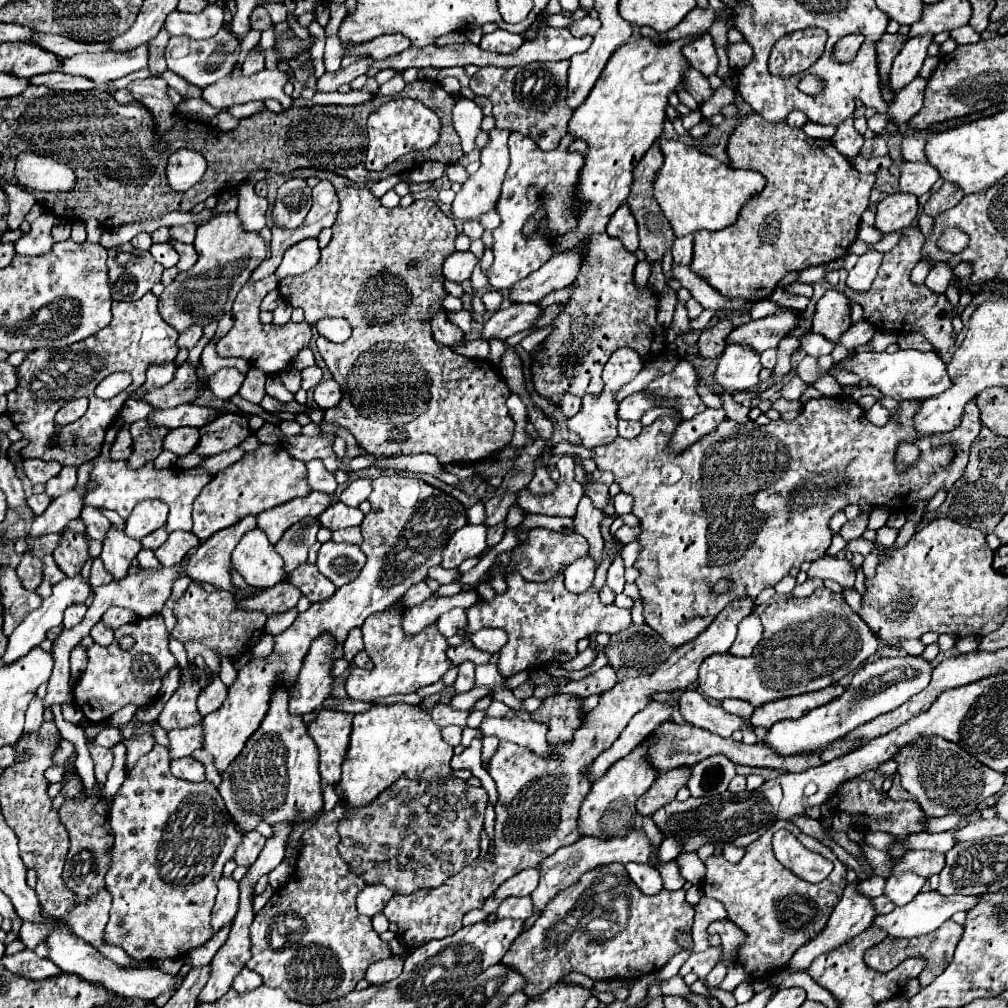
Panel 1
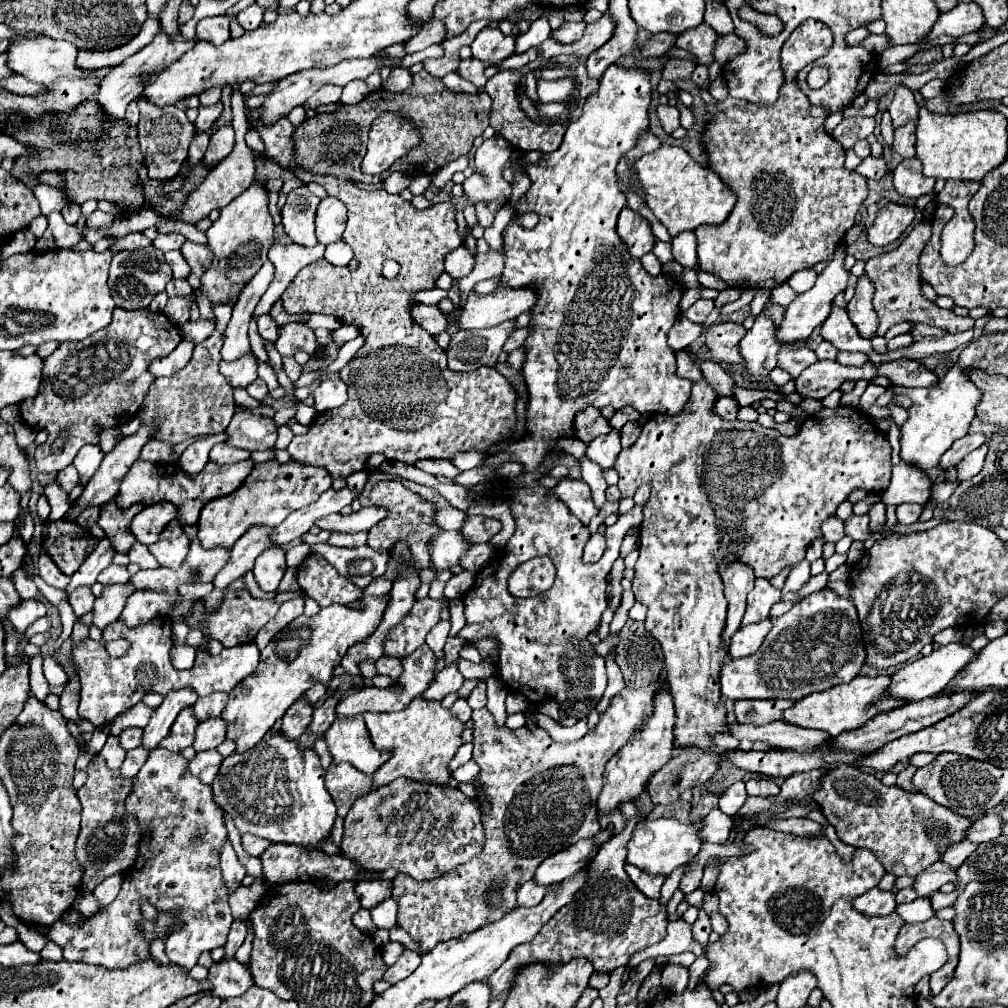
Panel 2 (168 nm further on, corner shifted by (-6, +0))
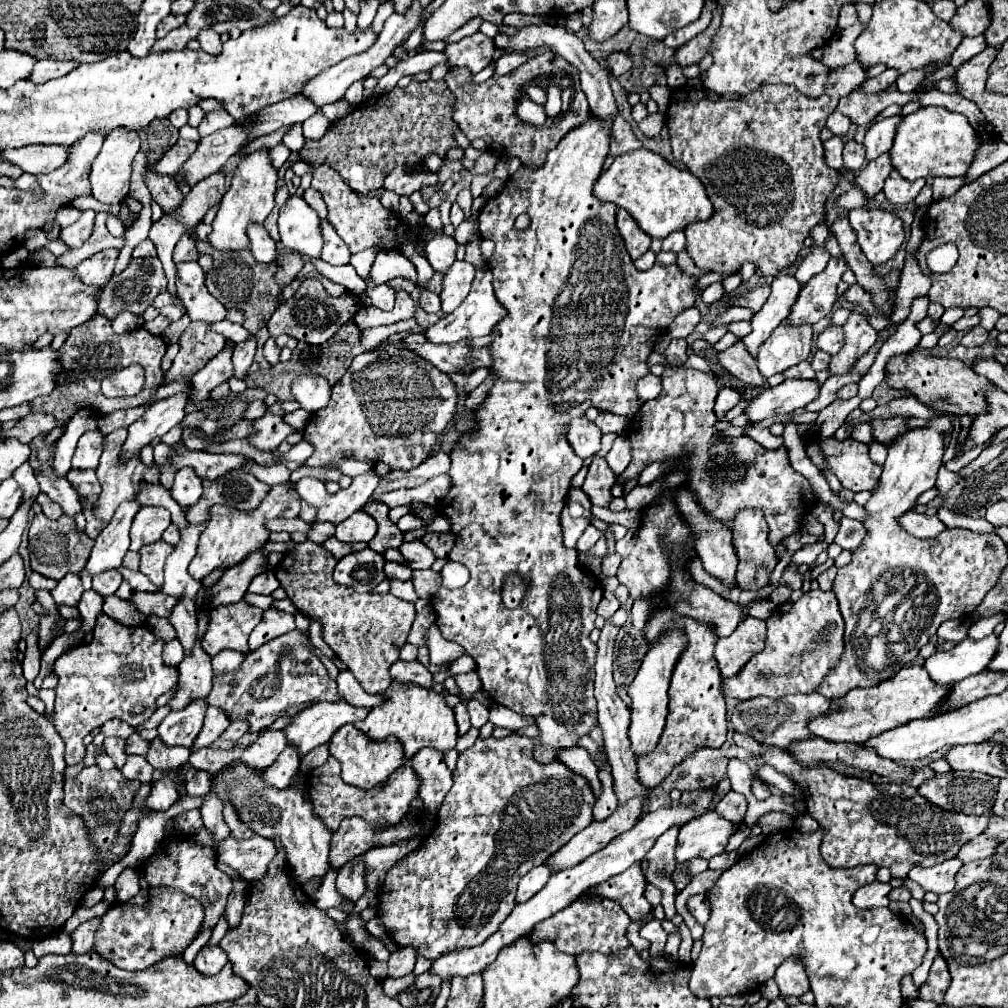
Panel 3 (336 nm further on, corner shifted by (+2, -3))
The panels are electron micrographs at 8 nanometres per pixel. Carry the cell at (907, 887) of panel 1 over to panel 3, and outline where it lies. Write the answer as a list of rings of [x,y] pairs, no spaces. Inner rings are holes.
[[[959,858],[947,860],[945,864],[939,864],[939,866],[933,866],[933,868],[915,866],[909,872],[909,878],[919,882],[927,892],[943,894],[943,892],[949,892],[955,886],[955,874],[959,872],[961,866],[963,866],[963,862],[959,862]]]

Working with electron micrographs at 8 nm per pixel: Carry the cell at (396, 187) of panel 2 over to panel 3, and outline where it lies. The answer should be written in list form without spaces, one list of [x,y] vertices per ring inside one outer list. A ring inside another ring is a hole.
[[[383,190],[383,196],[381,196],[381,204],[383,204],[387,210],[395,212],[399,206],[399,196],[391,190]]]

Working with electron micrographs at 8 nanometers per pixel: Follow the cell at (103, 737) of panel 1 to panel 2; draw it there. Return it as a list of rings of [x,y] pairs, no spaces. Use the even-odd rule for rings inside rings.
[[[137,727],[125,729],[125,731],[119,735],[119,745],[123,745],[125,751],[139,747],[139,745],[141,745],[141,733],[143,733],[143,731],[137,729]]]

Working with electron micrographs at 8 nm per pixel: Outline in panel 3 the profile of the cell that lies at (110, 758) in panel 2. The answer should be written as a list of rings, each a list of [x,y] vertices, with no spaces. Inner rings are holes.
[[[105,738],[105,752],[115,760],[117,768],[125,766],[127,754],[125,754],[125,740],[123,738]]]

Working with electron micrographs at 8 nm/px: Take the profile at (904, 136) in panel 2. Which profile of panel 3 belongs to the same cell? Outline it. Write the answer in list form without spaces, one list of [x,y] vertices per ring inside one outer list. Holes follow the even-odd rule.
[[[883,154],[883,156],[879,156],[877,160],[869,162],[869,164],[861,170],[859,176],[855,176],[855,184],[859,184],[861,190],[863,190],[869,198],[873,198],[875,194],[881,192],[883,182],[885,182],[885,178],[891,174],[891,170],[893,170],[893,166],[891,166],[891,160],[889,160],[889,154]]]

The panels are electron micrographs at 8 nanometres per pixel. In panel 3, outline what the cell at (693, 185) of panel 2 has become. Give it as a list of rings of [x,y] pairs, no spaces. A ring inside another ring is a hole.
[[[639,148],[617,156],[615,162],[599,176],[593,194],[603,202],[613,202],[617,208],[627,210],[635,222],[653,238],[667,238],[675,230],[683,230],[691,222],[711,218],[713,206],[699,178],[687,170],[679,170],[663,156]]]

